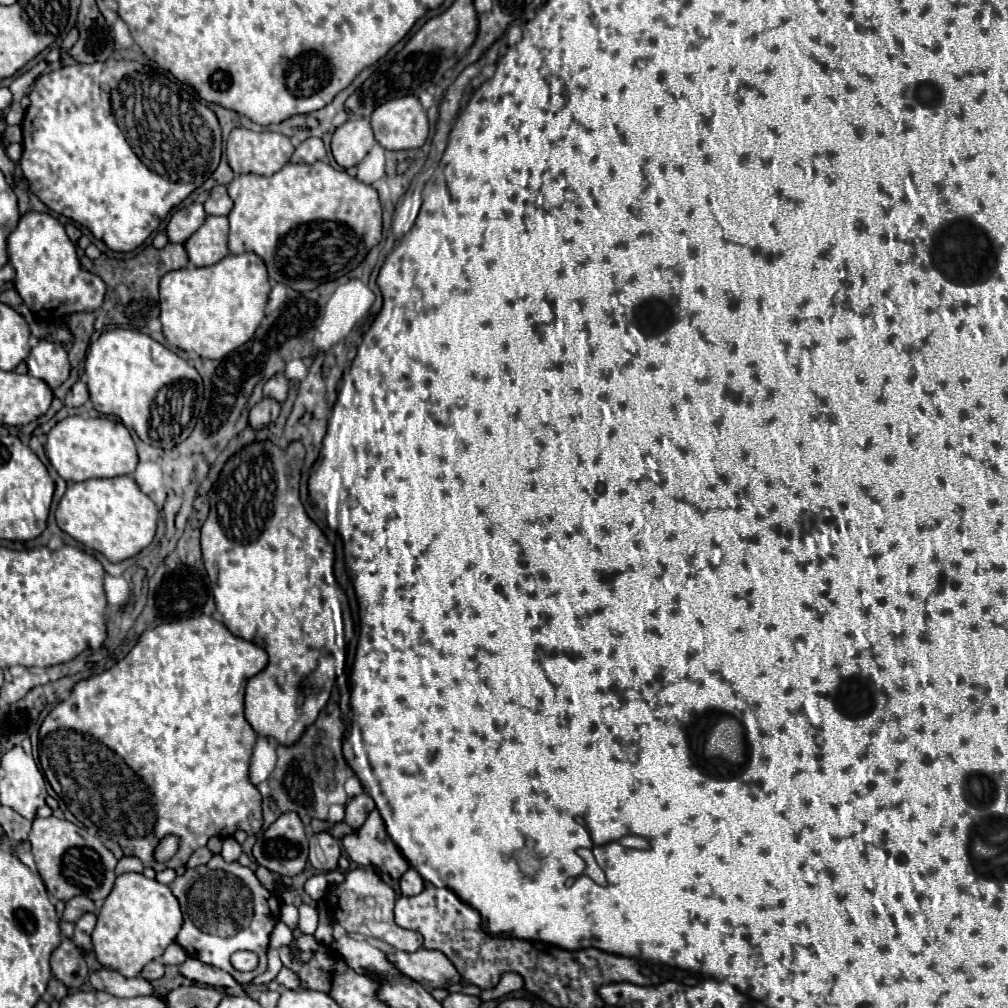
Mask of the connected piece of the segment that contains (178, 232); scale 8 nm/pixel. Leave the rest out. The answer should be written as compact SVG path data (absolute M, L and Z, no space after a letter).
M193 202L193 204L177 210L167 224L169 242L183 244L205 222L205 218L207 218L207 214L203 210L203 204L199 204L199 202Z

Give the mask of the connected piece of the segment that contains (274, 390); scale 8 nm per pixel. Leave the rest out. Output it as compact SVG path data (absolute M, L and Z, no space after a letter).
M279 372L279 374L275 374L271 380L267 380L265 382L265 386L263 386L263 396L269 396L269 398L275 398L275 400L279 400L279 402L285 402L285 398L287 398L287 378L285 378L285 374L283 372Z

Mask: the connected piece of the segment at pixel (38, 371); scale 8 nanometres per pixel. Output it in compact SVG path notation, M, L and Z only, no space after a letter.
M39 340L37 346L31 348L27 366L31 376L45 380L53 390L67 380L71 370L65 348L53 340Z

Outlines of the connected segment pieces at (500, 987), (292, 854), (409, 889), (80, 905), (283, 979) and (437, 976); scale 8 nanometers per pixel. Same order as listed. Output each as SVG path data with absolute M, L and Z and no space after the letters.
M508 972L501 977L499 984L495 988L483 990L480 995L480 999L483 1002L493 999L499 999L519 989L520 975L514 972Z
M295 812L279 816L253 846L253 858L273 874L295 876L307 862L307 836Z
M409 868L403 876L401 876L401 892L405 894L405 896L415 896L415 894L419 894L421 890L423 890L423 878L413 870L413 868Z
M75 896L69 902L65 902L63 920L77 922L85 912L95 912L95 904L87 896Z
M283 968L275 980L277 980L281 986L289 988L289 990L297 990L297 988L299 988L299 980L297 980L297 976L295 976L291 970L287 970L287 968Z
M419 948L417 952L387 952L387 960L395 964L395 968L409 976L411 980L423 984L423 988L447 988L449 984L459 982L459 972L455 966L447 960L445 954L437 950L425 950Z

